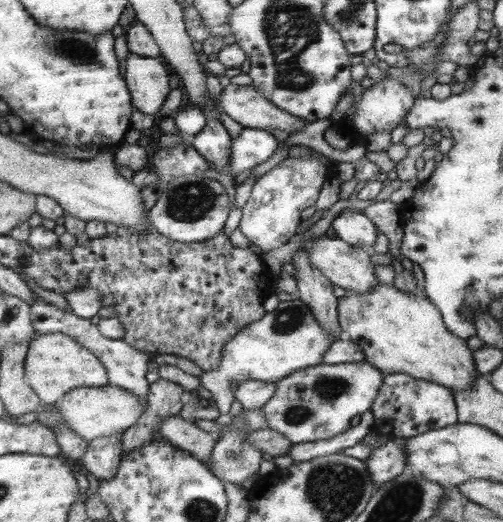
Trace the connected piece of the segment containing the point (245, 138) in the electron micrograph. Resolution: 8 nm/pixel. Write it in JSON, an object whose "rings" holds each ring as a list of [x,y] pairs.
{"rings":[[[242,128],[236,141],[232,142],[232,152],[227,162],[228,175],[237,176],[268,161],[278,144],[276,137],[268,130]]]}

